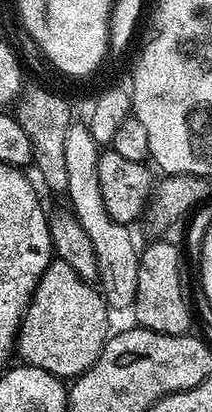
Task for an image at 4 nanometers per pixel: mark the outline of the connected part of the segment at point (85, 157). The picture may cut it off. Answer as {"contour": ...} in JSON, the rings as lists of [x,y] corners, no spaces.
{"contour":[[[73,124],[68,128],[65,139],[65,167],[68,170],[68,184],[65,197],[70,197],[69,209],[80,222],[80,227],[88,232],[98,261],[97,281],[102,282],[100,293],[111,311],[129,311],[136,296],[136,272],[138,271],[139,247],[134,247],[129,225],[112,220],[104,208],[104,198],[100,196],[98,180],[98,156],[100,143],[90,134],[89,125]]]}

